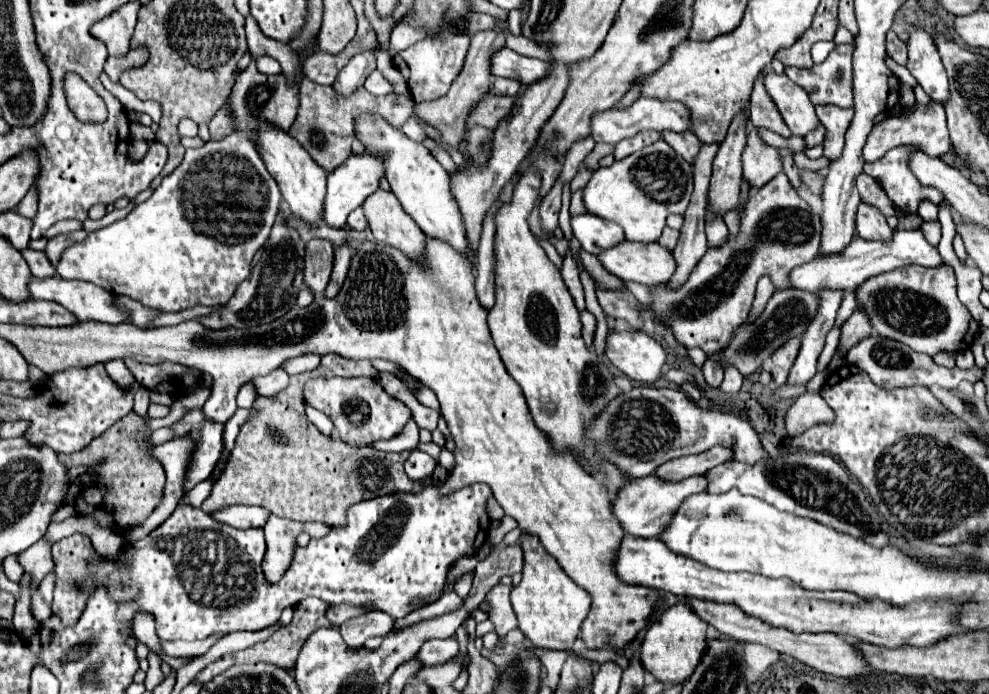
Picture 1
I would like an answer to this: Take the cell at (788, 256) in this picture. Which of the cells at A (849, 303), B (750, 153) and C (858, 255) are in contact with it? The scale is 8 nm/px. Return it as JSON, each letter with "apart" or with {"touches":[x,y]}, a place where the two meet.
{"A":"apart","B":{"touches":[767,182]},"C":{"touches":[798,267]}}

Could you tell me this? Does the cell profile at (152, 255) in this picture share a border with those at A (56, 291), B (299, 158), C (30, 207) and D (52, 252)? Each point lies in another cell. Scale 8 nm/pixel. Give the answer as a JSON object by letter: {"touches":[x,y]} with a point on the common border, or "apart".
{"A":{"touches":[87,281]},"B":{"touches":[269,172]},"C":"apart","D":{"touches":[70,245]}}

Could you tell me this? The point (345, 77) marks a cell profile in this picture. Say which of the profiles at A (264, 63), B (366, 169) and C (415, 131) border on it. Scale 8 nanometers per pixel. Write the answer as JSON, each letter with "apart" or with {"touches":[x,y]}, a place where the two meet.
{"A":"apart","B":"apart","C":"apart"}

